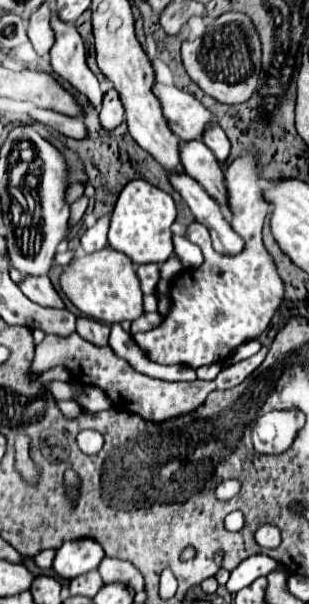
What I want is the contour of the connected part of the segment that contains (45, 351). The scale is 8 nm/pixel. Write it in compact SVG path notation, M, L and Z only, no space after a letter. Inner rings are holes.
M72 334L72 336L66 336L66 338L46 336L42 340L42 344L36 348L36 354L34 354L34 360L30 364L30 370L38 374L38 372L46 372L46 370L50 370L54 366L64 366L64 368L70 370L74 382L92 384L92 386L102 388L116 408L122 406L118 410L124 410L124 412L130 412L130 414L140 414L144 420L150 420L150 422L164 422L164 420L170 420L170 418L176 418L176 416L182 416L186 412L196 410L206 400L206 396L212 390L216 390L216 388L218 390L226 390L226 388L238 386L246 376L250 376L262 364L266 352L268 352L268 348L262 346L258 354L224 368L214 380L164 382L164 380L154 380L150 376L144 376L144 374L136 372L126 360L120 360L112 352L112 348L94 346L94 344L86 342L84 338L80 338L78 334ZM186 386L198 386L198 394L188 394Z

